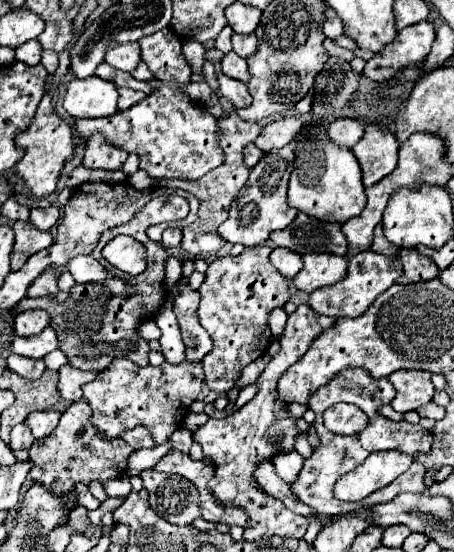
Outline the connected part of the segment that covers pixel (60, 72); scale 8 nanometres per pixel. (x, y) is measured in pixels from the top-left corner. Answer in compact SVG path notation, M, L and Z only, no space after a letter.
M64 50L58 54L59 65L56 72L53 74L54 81L51 87L48 87L46 96L42 98L38 105L38 112L36 112L36 118L34 118L34 124L16 136L16 144L20 144L24 148L24 158L16 164L16 172L24 178L26 186L32 190L34 196L38 198L46 198L50 196L56 186L58 186L58 178L60 178L60 172L64 168L64 164L74 156L74 150L76 150L76 144L74 144L74 134L72 134L72 128L56 114L56 110L51 105L51 94L58 87L61 79L68 73L70 61L69 52Z

